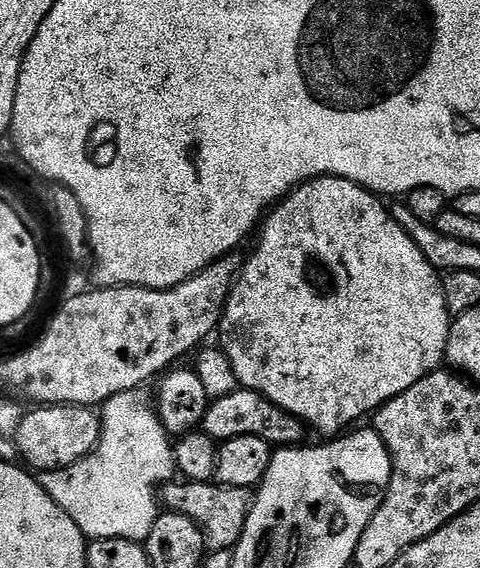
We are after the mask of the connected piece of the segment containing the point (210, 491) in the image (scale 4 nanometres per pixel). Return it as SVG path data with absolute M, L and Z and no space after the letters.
M171 482L161 489L160 500L169 511L179 512L201 528L206 547L210 552L224 552L233 549L246 525L250 513L252 492L249 488L229 488L226 484L211 482L196 484L193 482Z

